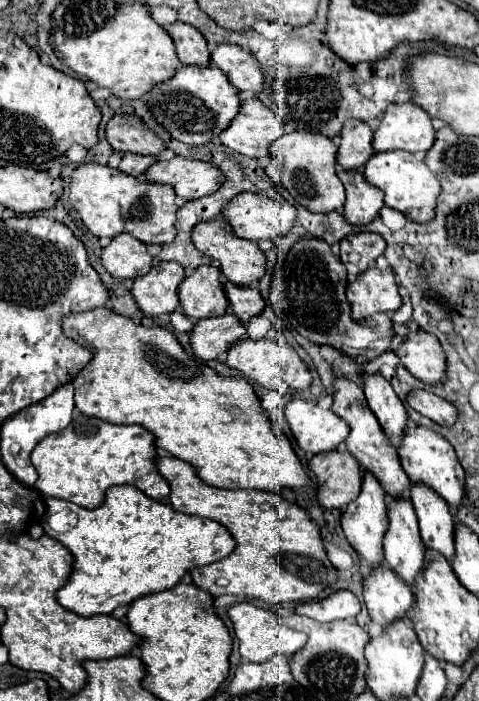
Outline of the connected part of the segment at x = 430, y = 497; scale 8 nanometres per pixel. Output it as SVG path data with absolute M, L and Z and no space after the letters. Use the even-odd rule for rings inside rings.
M413 484L411 502L419 518L419 530L423 544L431 550L437 550L445 556L447 562L453 562L455 556L455 518L435 492L421 484Z

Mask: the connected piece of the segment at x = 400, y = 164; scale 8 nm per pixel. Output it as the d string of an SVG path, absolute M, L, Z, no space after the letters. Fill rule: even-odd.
M375 152L363 166L365 180L385 192L385 206L399 210L413 222L431 222L435 218L437 198L441 194L439 178L409 152Z

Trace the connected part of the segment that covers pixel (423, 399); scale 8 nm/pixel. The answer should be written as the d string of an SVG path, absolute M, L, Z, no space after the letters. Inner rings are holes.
M411 390L407 396L407 404L439 426L453 426L457 422L457 408L427 390Z

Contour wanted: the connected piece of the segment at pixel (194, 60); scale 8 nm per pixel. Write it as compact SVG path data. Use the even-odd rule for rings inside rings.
M175 22L175 24L165 26L165 30L169 32L169 36L175 42L181 64L197 66L197 68L205 68L211 64L207 40L205 40L205 36L201 36L201 32L197 28L183 24L183 22Z

